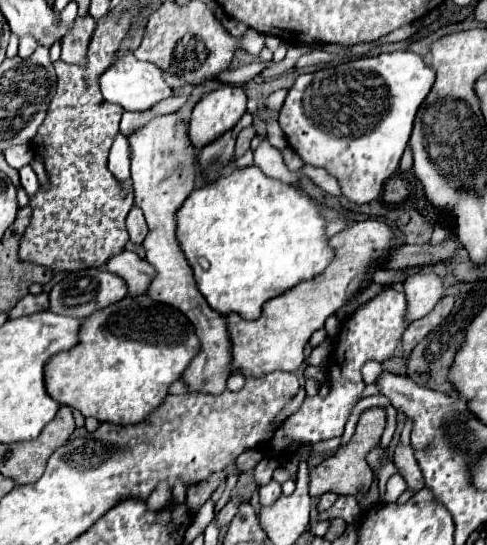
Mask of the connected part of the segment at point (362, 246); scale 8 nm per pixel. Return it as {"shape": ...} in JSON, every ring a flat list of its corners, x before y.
{"shape":[[367,219,353,223,351,227,339,231,329,239,331,249,335,251,333,261,327,269,309,279,301,281,283,295,273,297,263,305,261,317,255,321,245,321,237,313,229,313,227,329,231,339,231,373,239,371,245,377,259,377,271,371,295,371,303,363,303,347,309,337,325,325,325,319,337,313,347,301,355,297,365,285,367,273,373,269,373,259,383,257,391,251,393,233,383,221]]}

